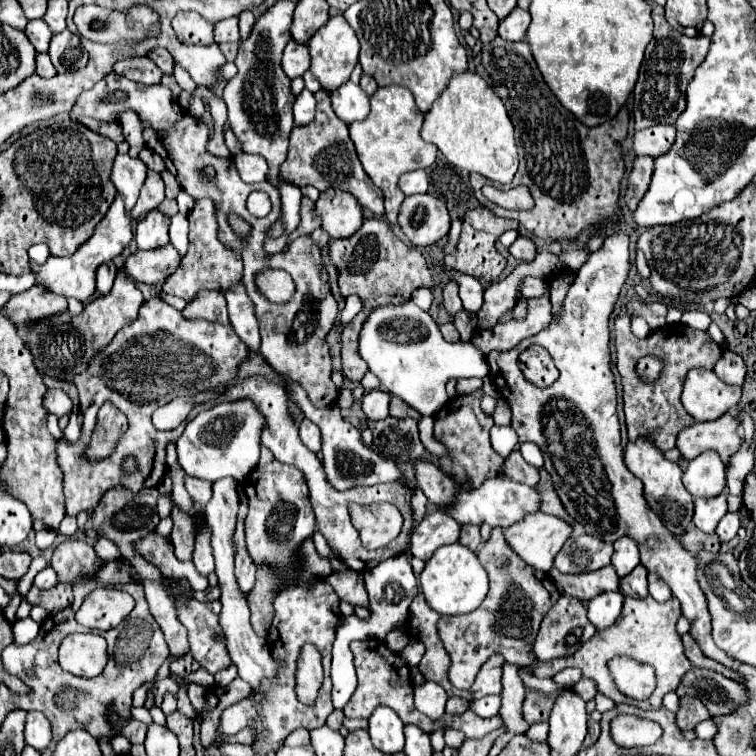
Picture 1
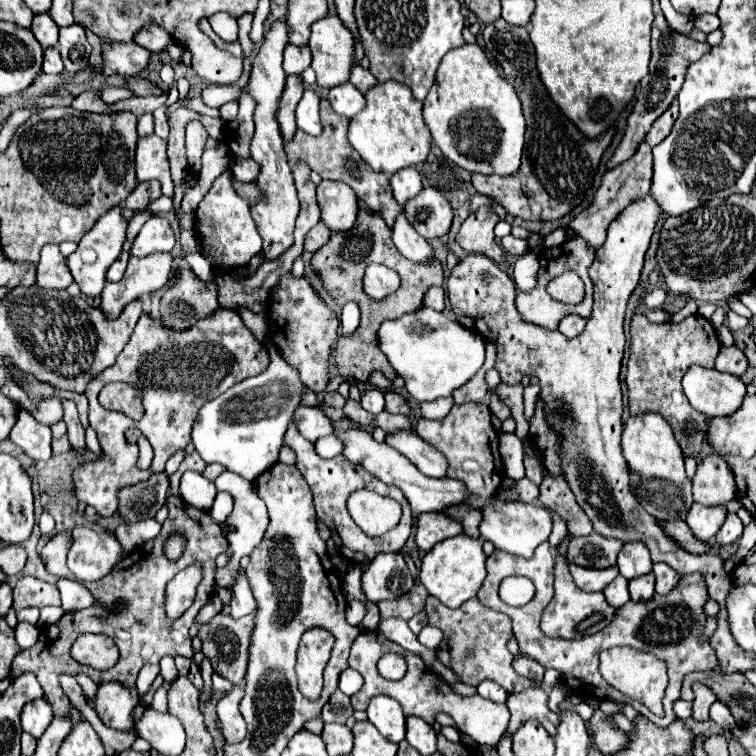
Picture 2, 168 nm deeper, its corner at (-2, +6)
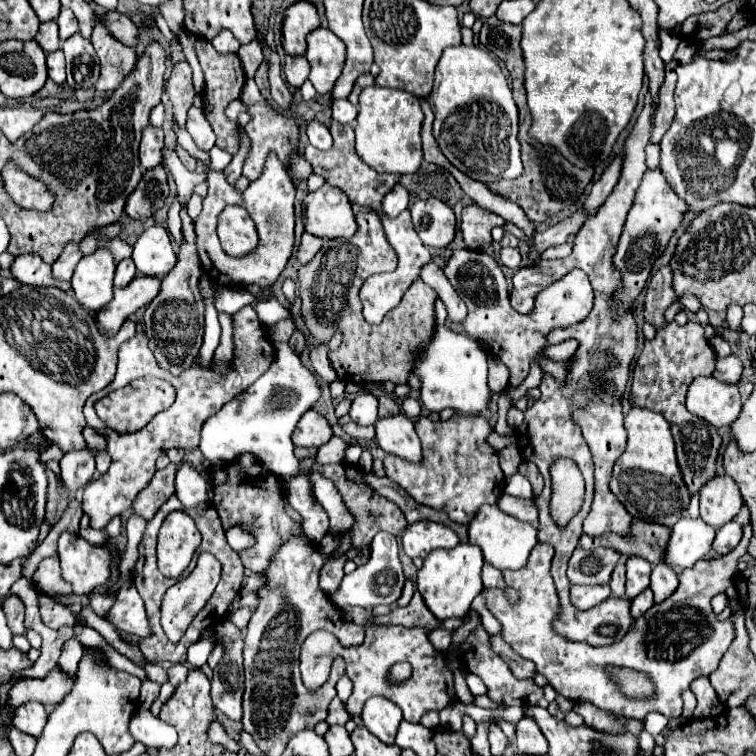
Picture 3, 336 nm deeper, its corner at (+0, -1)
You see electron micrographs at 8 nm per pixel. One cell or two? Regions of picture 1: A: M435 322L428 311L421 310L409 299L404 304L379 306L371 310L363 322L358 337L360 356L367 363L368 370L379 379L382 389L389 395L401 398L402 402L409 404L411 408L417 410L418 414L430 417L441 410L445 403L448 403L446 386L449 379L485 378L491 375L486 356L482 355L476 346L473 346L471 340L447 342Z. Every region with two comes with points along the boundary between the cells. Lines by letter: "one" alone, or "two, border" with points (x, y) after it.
A: one

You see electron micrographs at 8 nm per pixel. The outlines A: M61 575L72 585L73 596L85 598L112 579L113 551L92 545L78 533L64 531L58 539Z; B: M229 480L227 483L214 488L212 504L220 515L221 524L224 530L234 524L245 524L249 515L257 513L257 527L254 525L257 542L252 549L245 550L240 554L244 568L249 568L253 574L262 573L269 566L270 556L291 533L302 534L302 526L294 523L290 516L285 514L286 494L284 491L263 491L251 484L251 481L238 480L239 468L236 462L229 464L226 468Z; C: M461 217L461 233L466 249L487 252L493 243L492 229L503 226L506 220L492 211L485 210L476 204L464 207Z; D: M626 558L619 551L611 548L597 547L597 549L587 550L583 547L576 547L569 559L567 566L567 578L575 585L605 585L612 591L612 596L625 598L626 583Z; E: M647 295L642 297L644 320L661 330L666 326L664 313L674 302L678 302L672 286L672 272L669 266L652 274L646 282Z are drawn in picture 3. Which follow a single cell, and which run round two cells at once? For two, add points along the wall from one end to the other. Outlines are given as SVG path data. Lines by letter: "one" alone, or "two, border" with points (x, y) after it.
A: one
B: one
C: one
D: two, border (623, 557), (614, 566), (608, 583)
E: one

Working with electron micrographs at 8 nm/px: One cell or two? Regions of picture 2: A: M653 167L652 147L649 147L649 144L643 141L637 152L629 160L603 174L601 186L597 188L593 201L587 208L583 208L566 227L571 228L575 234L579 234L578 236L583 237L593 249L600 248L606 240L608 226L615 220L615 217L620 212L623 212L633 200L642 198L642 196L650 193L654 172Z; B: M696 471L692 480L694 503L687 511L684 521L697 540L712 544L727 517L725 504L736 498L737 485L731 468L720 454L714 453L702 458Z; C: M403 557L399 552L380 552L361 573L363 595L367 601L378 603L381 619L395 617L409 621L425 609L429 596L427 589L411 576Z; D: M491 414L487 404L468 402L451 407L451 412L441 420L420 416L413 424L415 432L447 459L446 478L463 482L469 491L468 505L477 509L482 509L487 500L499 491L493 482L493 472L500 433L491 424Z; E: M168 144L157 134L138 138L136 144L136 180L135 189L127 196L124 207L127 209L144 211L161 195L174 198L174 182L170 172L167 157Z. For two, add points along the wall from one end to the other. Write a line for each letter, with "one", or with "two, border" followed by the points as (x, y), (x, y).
A: one
B: two, border (694, 503), (697, 502), (710, 506), (724, 505)
C: two, border (416, 580), (413, 586), (402, 595), (395, 599), (381, 600), (378, 603)
D: one
E: two, border (138, 183), (143, 180), (156, 179), (161, 185), (162, 194)

